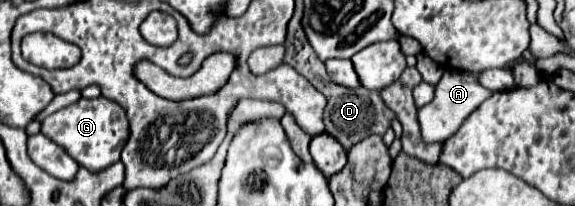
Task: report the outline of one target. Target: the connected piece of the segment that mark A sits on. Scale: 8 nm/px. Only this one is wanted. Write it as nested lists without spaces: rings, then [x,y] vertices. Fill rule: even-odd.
[[[445,70],[443,78],[437,84],[433,102],[427,104],[427,106],[423,106],[419,110],[419,114],[417,114],[423,140],[425,142],[445,142],[447,138],[451,138],[459,130],[459,126],[463,124],[463,120],[481,102],[485,102],[491,94],[493,94],[491,90],[487,90],[485,86],[479,84],[475,72],[467,72],[467,70]]]

